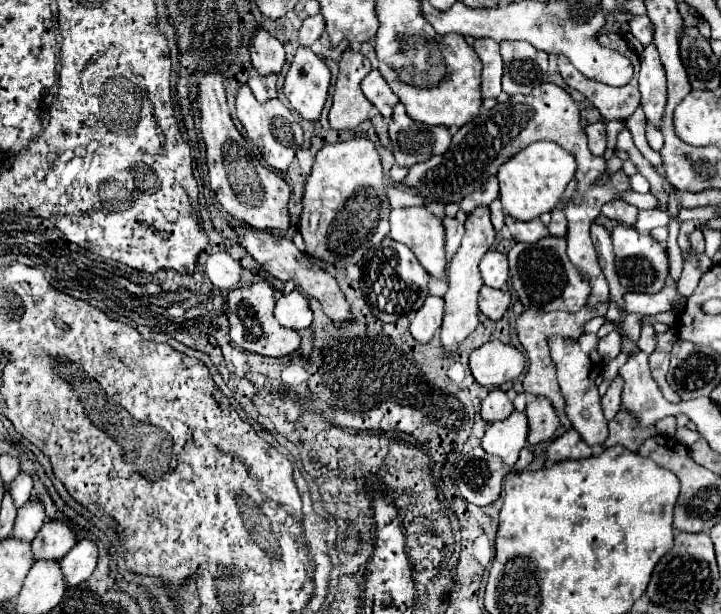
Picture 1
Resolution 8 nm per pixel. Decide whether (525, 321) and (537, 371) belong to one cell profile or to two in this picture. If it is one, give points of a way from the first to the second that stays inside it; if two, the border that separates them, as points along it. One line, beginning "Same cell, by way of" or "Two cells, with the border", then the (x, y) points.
Same cell, by way of (531, 342)

